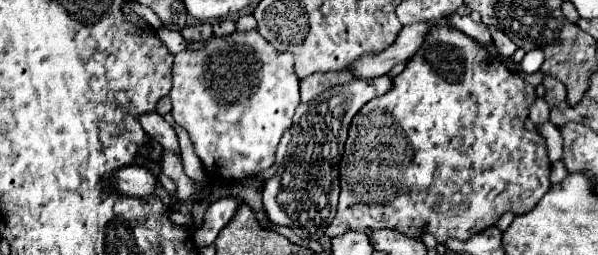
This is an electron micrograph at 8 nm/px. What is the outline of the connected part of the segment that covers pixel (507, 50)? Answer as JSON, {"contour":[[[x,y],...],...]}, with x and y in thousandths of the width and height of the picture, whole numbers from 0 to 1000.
{"contour":[[[818,110],[821,118],[821,141],[824,141],[824,173],[831,180],[831,196],[834,196],[834,212],[838,220],[844,220],[844,227],[855,227],[858,220],[858,204],[865,196],[865,180],[841,133],[841,125],[834,125],[834,118],[828,118],[828,110]]]}

